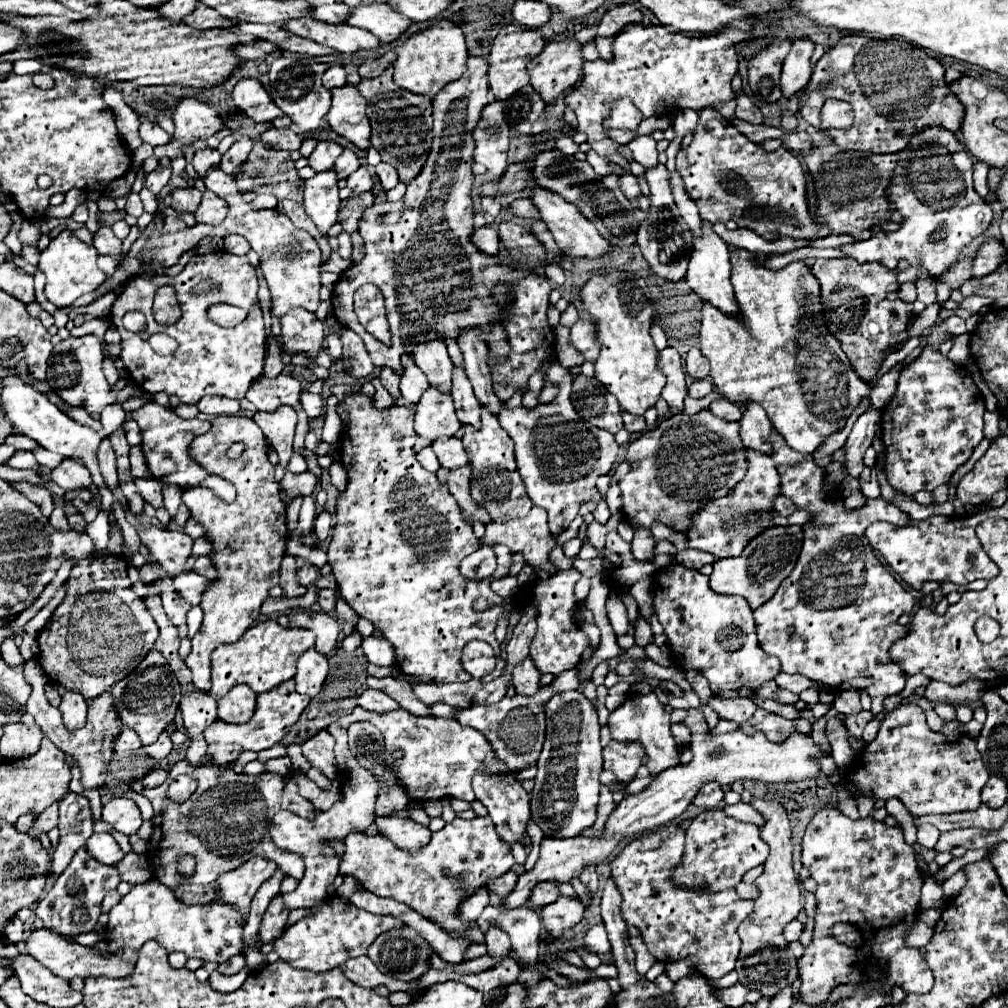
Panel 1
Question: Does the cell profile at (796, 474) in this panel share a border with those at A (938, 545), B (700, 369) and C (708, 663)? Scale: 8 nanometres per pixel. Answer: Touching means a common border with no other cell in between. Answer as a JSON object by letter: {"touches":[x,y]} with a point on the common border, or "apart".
{"A":{"touches":[871,546]},"B":"apart","C":{"touches":[759,644]}}

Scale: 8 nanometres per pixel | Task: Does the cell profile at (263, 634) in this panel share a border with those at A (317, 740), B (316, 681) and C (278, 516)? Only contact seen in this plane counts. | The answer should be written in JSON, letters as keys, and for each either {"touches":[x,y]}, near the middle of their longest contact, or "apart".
{"A":"apart","B":{"touches":[298,657]},"C":{"touches":[225,644]}}

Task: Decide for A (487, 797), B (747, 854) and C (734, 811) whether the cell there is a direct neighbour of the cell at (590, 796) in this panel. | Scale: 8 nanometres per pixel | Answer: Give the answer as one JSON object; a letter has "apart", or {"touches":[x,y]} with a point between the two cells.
{"A":{"touches":[529,806]},"B":"apart","C":"apart"}

